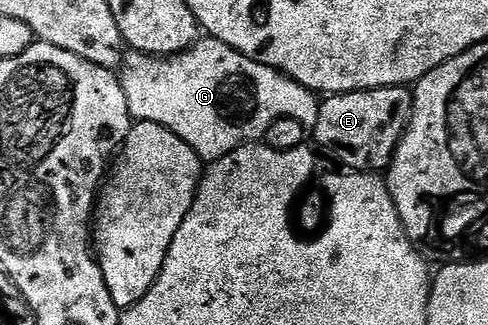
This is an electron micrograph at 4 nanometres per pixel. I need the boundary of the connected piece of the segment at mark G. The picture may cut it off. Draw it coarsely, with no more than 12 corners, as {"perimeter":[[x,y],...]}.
{"perimeter":[[212,38],[130,51],[130,117],[205,162],[271,122],[311,130],[318,93]]}

